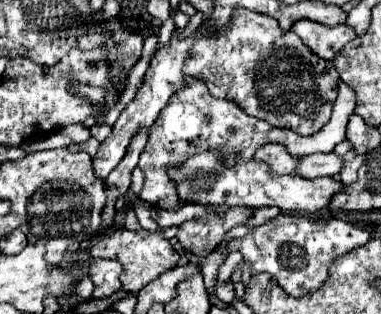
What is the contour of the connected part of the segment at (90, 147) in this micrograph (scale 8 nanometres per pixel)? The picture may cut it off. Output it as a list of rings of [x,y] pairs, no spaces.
[[[91,138],[91,140],[87,140],[87,142],[83,142],[83,144],[71,144],[67,150],[69,152],[87,152],[89,156],[93,156],[95,152],[97,152],[97,148],[99,148],[99,142],[95,140],[95,138]]]

